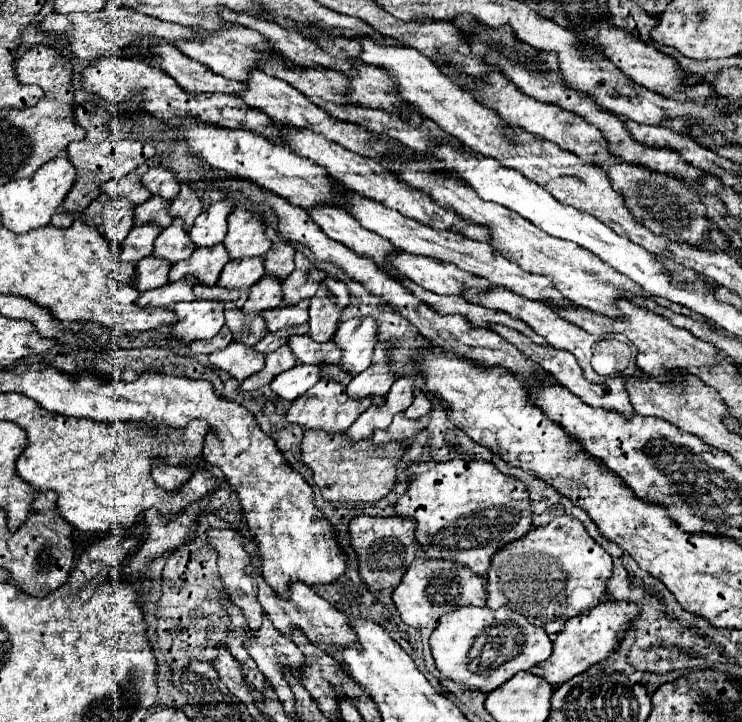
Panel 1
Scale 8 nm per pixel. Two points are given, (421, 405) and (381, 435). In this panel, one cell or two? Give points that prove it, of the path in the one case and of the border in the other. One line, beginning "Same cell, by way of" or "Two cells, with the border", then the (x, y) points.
Two cells, with the border (403, 413), (403, 415), (409, 419), (420, 419), (420, 416), (430, 414)

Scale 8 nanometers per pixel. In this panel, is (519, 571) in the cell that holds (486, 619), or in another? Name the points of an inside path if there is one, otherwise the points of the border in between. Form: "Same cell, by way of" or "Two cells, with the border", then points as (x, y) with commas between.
Two cells, with the border (488, 608), (492, 610), (497, 610), (501, 607), (511, 608), (514, 612), (519, 612), (522, 616), (525, 616), (525, 619), (531, 624)

